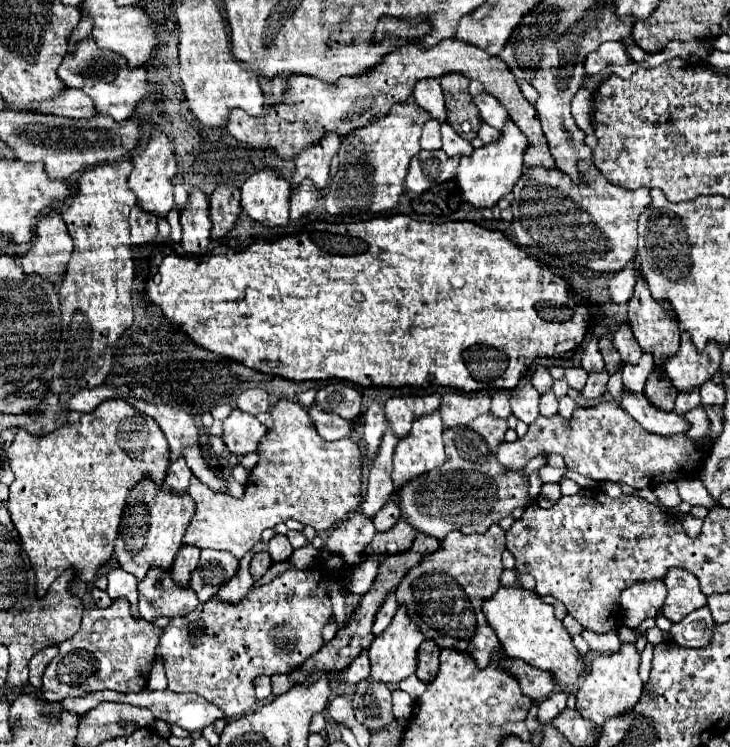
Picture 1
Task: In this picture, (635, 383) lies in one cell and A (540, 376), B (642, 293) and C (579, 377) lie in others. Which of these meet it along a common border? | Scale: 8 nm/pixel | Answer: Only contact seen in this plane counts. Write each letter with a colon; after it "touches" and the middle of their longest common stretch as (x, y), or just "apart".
A: apart
B: touches (653, 356)
C: apart

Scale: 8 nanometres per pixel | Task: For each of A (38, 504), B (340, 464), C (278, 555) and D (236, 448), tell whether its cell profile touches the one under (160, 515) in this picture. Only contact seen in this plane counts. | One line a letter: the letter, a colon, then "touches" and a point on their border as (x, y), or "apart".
A: touches (125, 503)
B: touches (191, 517)
C: apart
D: apart

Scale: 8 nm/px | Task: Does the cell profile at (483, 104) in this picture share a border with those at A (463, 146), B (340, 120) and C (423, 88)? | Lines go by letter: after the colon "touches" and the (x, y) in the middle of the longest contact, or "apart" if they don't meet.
A: apart
B: touches (498, 101)
C: apart

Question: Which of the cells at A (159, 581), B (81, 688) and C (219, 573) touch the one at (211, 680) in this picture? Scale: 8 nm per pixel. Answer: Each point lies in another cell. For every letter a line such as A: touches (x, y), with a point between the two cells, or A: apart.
A: touches (186, 614)
B: touches (158, 642)
C: touches (207, 599)

